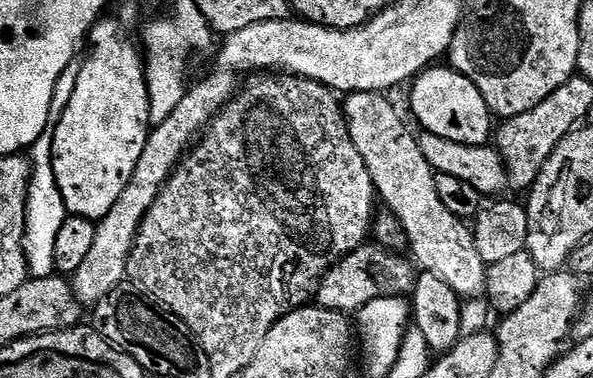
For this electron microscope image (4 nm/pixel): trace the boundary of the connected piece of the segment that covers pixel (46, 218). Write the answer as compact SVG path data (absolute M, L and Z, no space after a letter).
M70 62L61 72L61 80L57 80L57 88L53 88L53 104L49 108L49 120L45 124L45 132L29 148L31 160L31 183L27 193L27 219L25 220L25 236L23 251L27 257L29 274L32 278L49 278L55 274L53 251L57 241L57 232L61 232L61 224L68 218L67 205L63 203L61 192L57 188L57 176L53 172L53 136L55 126L61 120L65 108L69 108L69 100L73 96L73 88L77 88L77 76L80 63Z

